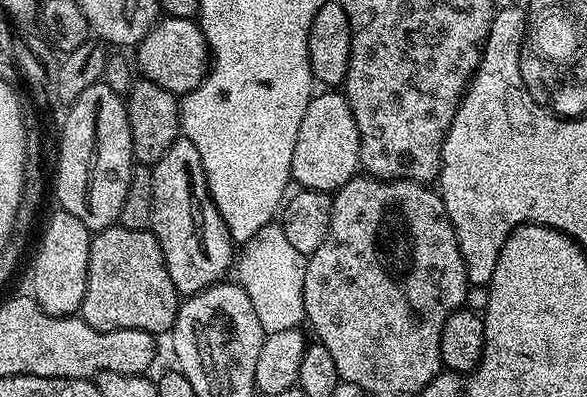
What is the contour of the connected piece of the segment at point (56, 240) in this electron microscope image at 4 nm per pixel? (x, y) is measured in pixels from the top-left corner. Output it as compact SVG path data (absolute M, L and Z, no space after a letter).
M63 210L48 220L44 233L40 236L40 245L36 248L36 257L32 260L32 289L30 295L38 302L46 314L55 316L71 316L79 313L82 298L86 294L86 278L88 277L88 259L92 236L90 230L74 214Z

